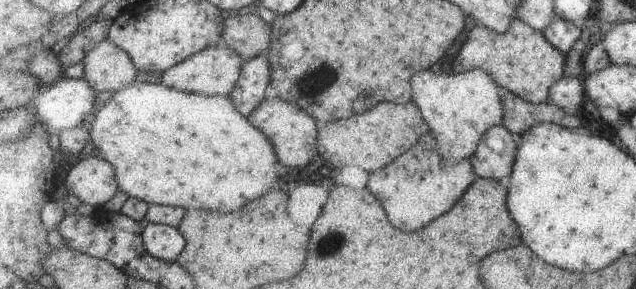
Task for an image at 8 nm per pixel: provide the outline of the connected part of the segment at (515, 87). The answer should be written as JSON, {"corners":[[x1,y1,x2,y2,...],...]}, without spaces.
{"corners":[[516,17,508,32,499,33,488,27,476,26,454,60,456,72,481,68,492,75,502,89,512,91,531,103,548,103,550,88,562,80,566,54,546,40,543,31]]}

